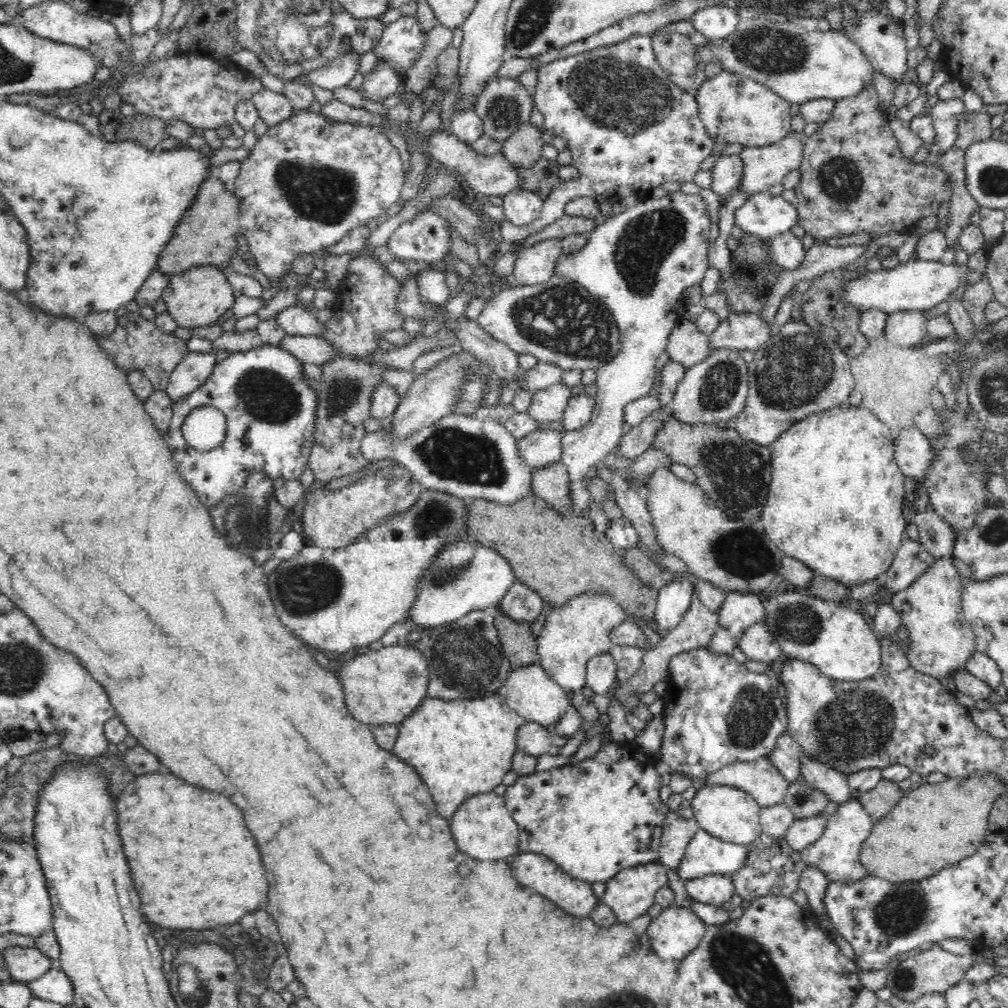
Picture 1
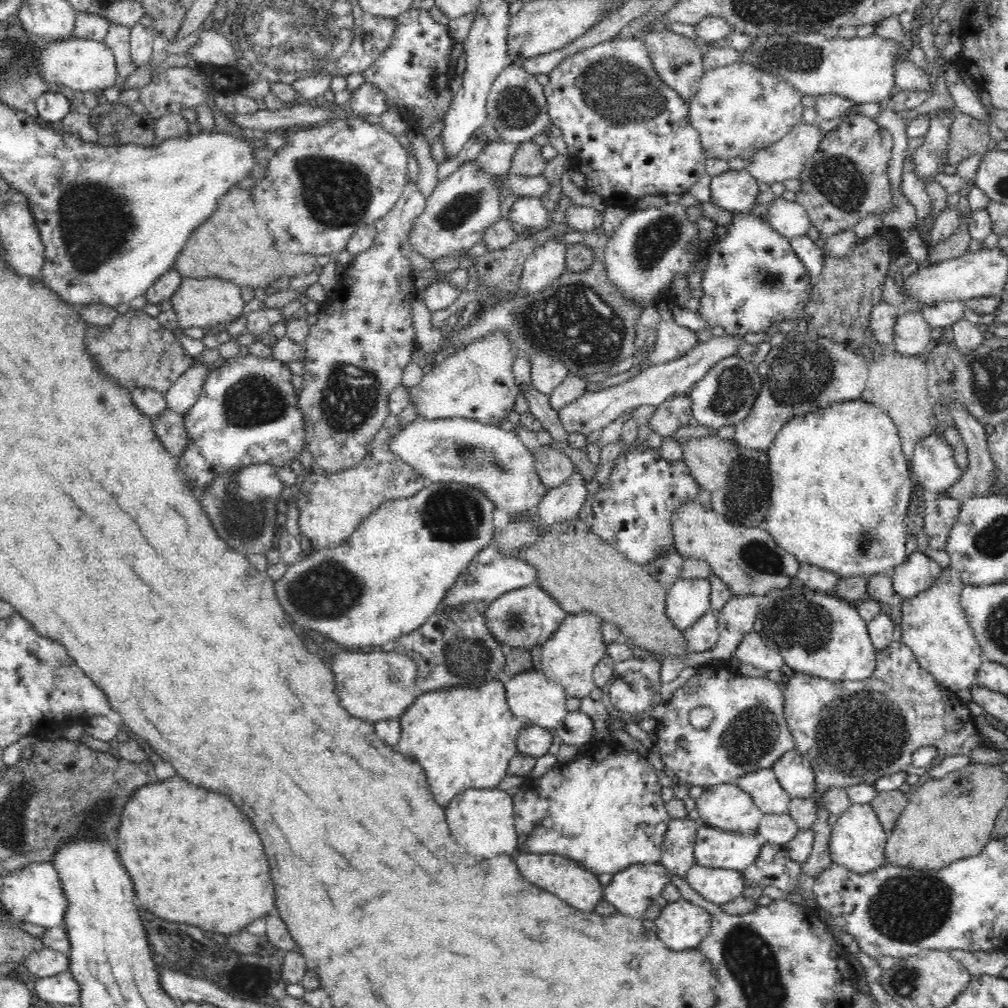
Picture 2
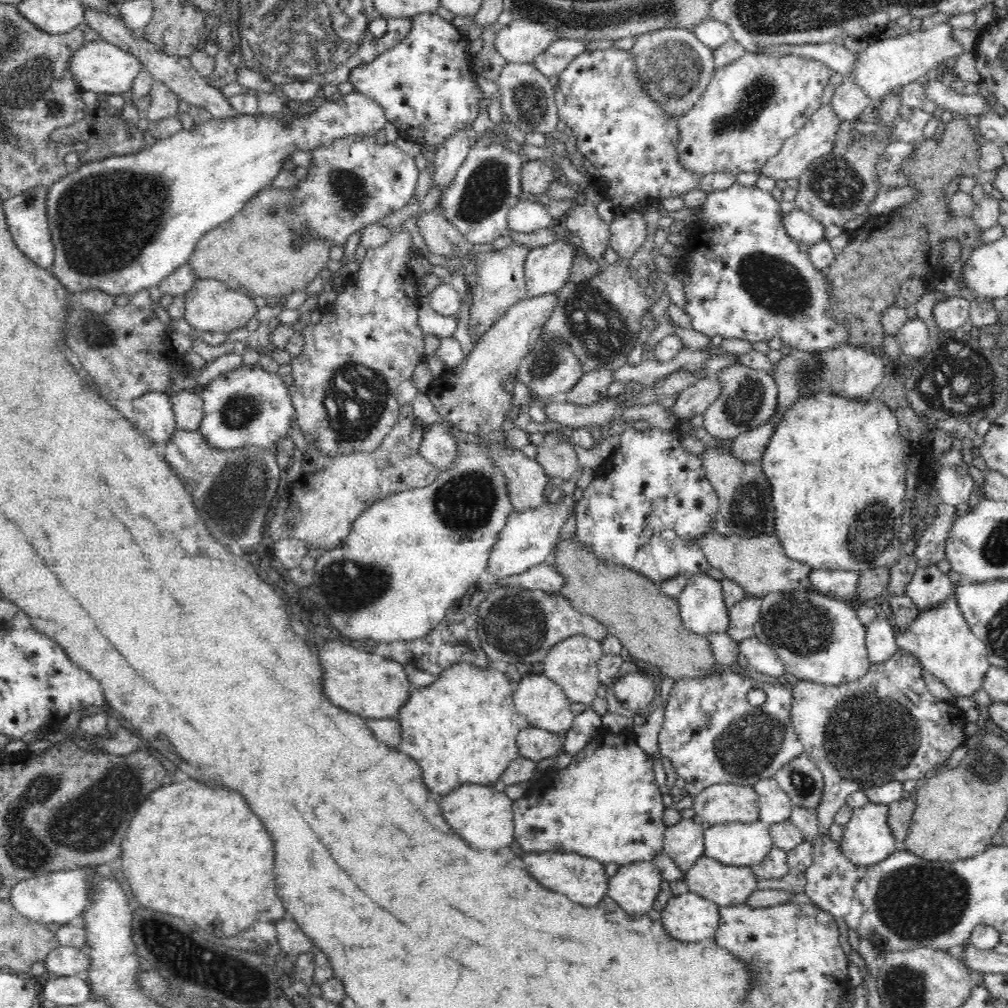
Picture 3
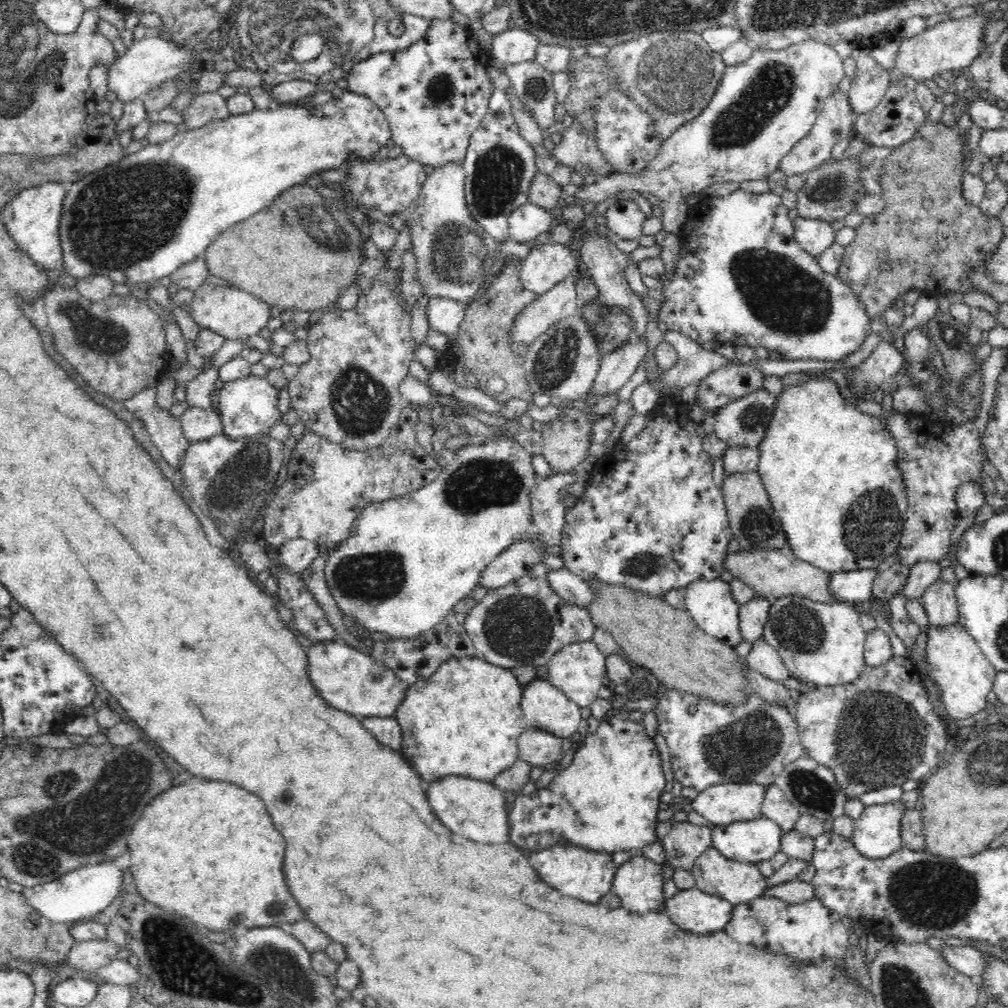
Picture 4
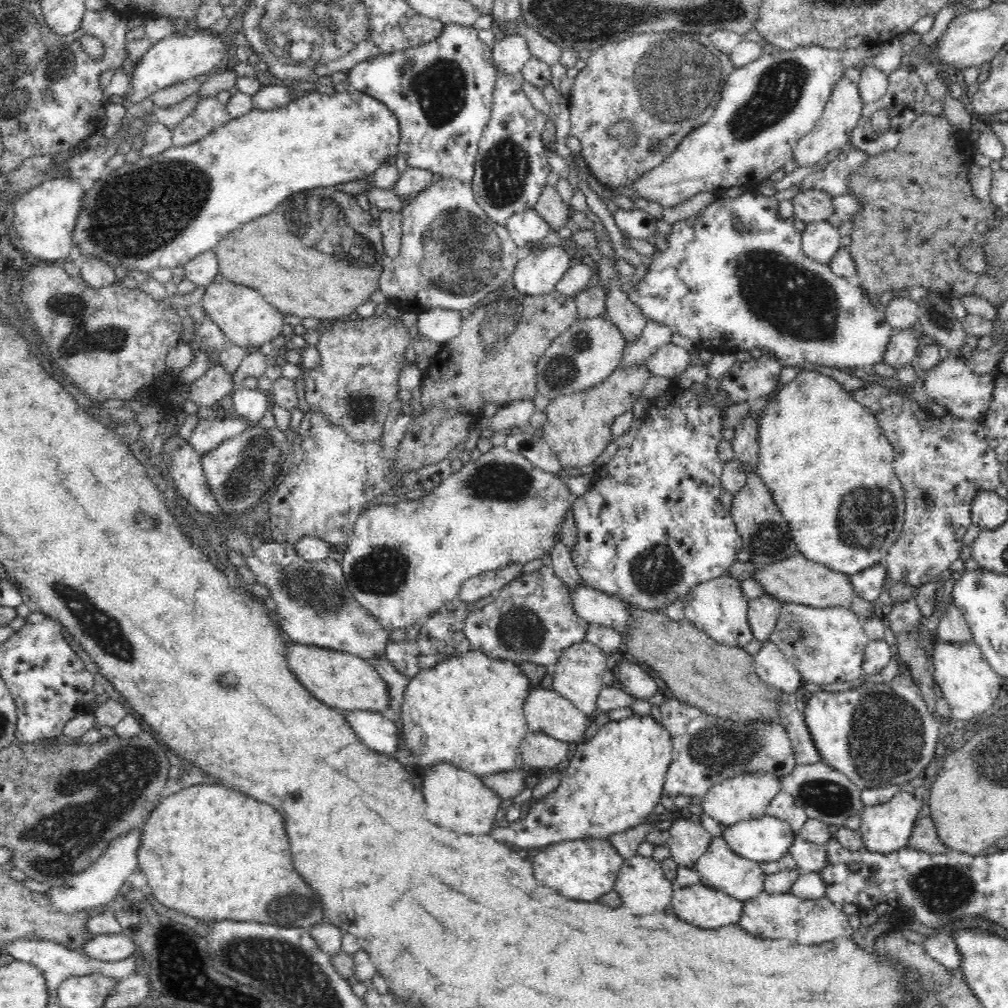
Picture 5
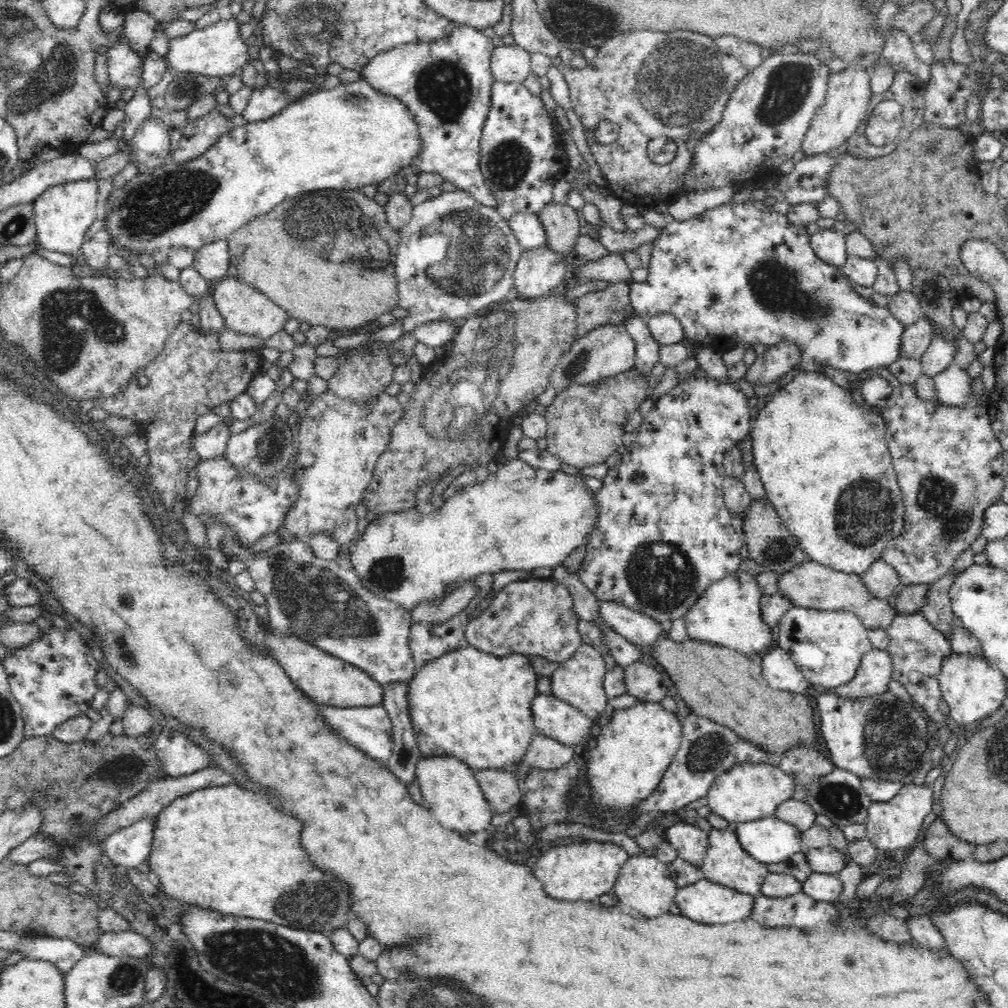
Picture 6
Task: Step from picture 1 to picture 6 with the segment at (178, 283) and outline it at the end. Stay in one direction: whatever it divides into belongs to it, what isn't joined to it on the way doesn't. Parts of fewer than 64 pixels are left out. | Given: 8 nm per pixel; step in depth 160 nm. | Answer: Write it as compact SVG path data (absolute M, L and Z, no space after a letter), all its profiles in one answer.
M226 275L223 279L216 281L212 287L212 295L214 295L216 307L220 309L224 317L227 329L239 334L254 335L268 340L274 334L284 330L284 324L290 317L286 310L278 306L278 303L274 303L268 295L234 276Z

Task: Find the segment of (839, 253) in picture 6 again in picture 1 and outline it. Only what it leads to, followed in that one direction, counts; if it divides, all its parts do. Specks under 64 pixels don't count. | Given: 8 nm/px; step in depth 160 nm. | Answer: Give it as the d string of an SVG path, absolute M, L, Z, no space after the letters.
M763 191L751 195L734 218L740 228L768 240L791 232L798 224L798 209L782 196Z

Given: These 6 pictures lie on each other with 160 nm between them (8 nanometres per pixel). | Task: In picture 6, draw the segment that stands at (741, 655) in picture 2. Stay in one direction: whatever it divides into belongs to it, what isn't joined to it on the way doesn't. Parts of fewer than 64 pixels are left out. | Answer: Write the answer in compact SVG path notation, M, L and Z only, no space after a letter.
M776 645L766 652L760 664L763 676L772 688L802 695L813 692L811 682L799 672L782 647Z

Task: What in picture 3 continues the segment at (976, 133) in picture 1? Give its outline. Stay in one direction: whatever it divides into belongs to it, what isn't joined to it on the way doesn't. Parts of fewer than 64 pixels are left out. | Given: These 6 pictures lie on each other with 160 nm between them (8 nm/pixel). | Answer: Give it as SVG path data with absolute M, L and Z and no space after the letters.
M960 116L947 124L947 128L940 140L923 137L914 144L913 153L900 166L899 172L905 176L906 187L916 193L912 202L907 202L893 211L891 214L877 217L865 224L855 233L852 233L851 241L845 246L829 266L828 281L834 285L834 300L830 317L844 317L851 328L850 344L854 347L864 347L875 352L881 351L882 340L885 336L882 325L884 310L896 304L896 298L900 294L900 288L904 280L917 278L925 284L938 284L944 278L950 276L950 267L944 263L944 244L951 240L959 244L961 248L978 248L982 243L982 232L985 230L974 221L972 215L954 215L950 213L951 197L946 194L948 184L954 180L954 176L974 176L979 171L980 141L975 141L974 133L970 129L968 120Z

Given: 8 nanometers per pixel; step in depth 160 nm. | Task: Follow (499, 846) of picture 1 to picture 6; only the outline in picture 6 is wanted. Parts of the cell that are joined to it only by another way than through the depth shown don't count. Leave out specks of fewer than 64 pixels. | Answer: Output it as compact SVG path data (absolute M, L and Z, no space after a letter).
M432 755L423 757L415 768L424 806L436 816L436 820L456 832L480 832L490 824L493 814L474 771L466 763L454 757Z

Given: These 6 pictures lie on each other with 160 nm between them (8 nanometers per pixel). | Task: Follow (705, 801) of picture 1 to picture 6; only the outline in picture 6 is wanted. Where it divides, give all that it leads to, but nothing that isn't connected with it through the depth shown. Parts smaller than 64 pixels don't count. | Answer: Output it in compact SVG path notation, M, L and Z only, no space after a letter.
M765 762L734 763L719 774L711 784L707 801L711 811L728 822L752 822L766 817L775 817L778 806L793 798L796 784L794 777L786 774L778 765Z

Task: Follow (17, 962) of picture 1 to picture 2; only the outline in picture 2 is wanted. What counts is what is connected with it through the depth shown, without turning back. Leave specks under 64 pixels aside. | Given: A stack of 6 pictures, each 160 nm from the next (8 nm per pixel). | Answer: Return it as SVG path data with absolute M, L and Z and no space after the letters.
M44 947L30 954L25 966L36 977L48 978L70 971L70 955Z

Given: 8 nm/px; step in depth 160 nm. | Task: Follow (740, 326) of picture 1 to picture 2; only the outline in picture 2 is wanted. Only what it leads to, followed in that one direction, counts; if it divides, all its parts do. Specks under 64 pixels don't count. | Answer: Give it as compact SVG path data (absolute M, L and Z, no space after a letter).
M726 334L720 337L712 336L707 341L700 341L692 350L672 362L643 368L635 377L625 383L595 392L586 392L584 396L580 396L572 404L557 410L560 420L569 433L579 432L583 435L590 434L590 432L600 433L628 410L634 411L640 406L658 407L672 397L686 395L690 388L696 386L698 380L702 380L706 376L706 372L714 364L718 364L720 360L724 360L726 357L735 355L737 346L744 342L742 337L728 337Z

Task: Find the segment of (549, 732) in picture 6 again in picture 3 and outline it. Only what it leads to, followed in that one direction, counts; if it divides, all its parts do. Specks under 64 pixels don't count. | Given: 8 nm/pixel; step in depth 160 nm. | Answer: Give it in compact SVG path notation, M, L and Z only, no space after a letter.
M531 674L522 676L522 680L515 684L514 706L519 715L523 716L523 722L527 726L547 730L551 733L567 732L575 718L572 712L572 701L567 694L546 675Z

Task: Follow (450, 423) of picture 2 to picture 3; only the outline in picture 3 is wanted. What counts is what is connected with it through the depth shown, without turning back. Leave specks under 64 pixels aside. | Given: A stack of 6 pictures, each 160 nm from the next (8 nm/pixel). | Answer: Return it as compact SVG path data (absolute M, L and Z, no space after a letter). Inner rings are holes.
M434 422L424 432L420 452L442 472L453 465L453 460L457 455L455 452L457 442L458 439L452 433L452 427L442 422ZM500 443L486 444L486 447L508 479L510 499L516 510L540 508L549 500L544 495L549 476L536 459L526 458L522 450L515 452Z

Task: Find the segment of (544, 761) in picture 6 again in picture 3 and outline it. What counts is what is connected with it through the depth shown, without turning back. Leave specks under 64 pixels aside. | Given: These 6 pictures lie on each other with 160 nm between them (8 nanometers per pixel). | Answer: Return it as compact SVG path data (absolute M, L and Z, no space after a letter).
M524 725L517 734L517 745L520 756L540 762L544 758L558 756L563 748L563 741L558 733Z

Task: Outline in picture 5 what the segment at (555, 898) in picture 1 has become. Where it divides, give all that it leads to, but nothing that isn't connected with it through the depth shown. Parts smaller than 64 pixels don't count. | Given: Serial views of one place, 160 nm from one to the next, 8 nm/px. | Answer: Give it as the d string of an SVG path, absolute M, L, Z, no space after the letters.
M584 838L551 843L540 848L544 852L534 858L534 872L542 886L556 890L558 894L572 898L594 902L600 896L613 890L622 863L625 861L618 850L607 839Z

